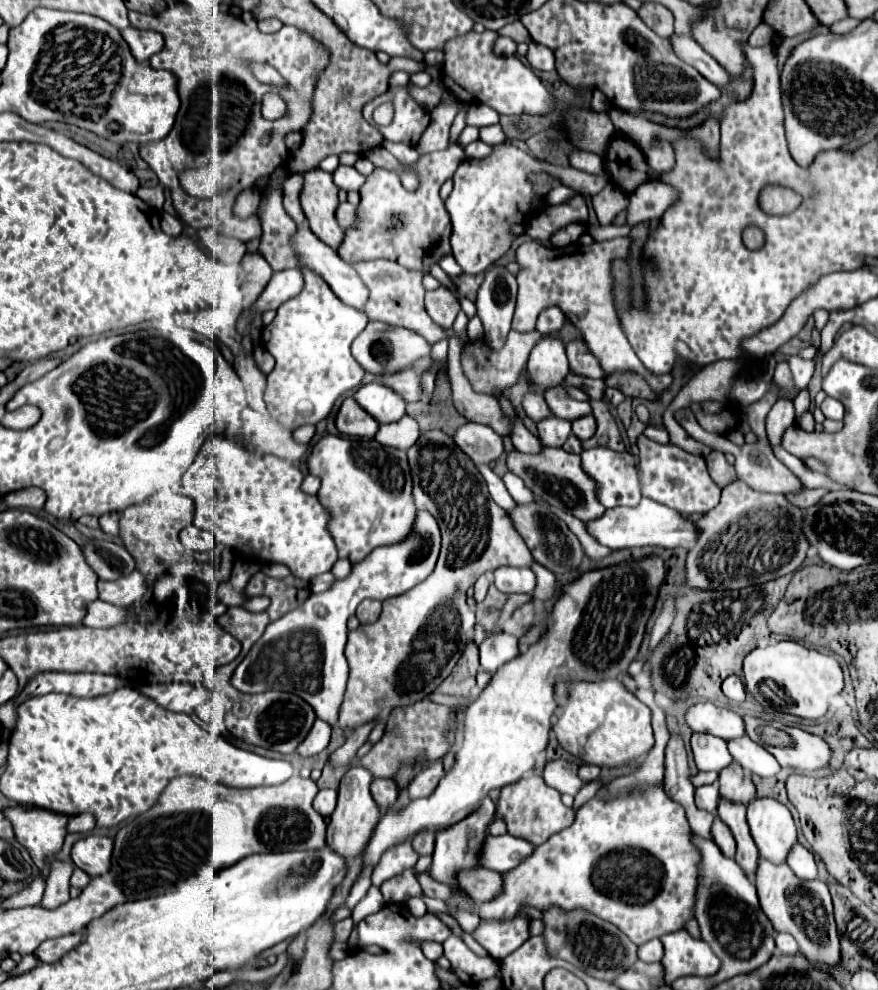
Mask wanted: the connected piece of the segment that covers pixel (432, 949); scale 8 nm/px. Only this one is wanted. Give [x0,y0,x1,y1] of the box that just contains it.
[420,940,442,962]

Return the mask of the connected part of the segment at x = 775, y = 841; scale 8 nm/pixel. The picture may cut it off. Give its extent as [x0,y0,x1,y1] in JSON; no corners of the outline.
[748,798,796,864]

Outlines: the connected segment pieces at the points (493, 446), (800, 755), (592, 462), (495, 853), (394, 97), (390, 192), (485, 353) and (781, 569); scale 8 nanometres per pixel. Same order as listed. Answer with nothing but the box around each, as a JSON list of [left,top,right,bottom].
[[454,422,504,464],[762,724,830,774],[582,448,642,508],[480,834,532,872],[362,86,430,146],[338,144,466,274],[462,332,538,394],[686,480,810,590]]

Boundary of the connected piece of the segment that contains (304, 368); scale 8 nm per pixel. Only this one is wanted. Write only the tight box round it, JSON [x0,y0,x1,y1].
[264,266,368,432]

